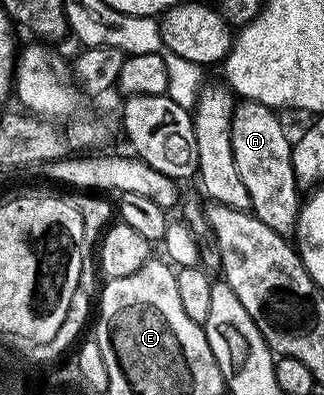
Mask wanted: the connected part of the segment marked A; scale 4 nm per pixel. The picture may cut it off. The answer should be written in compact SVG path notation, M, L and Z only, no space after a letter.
M252 100L239 101L234 108L232 118L232 158L236 158L236 170L240 173L240 178L244 182L244 187L248 190L248 198L250 199L249 211L254 213L256 218L260 218L260 222L264 222L264 226L268 226L268 230L276 230L276 234L290 238L294 236L294 228L298 225L298 211L302 208L303 201L298 200L300 189L296 182L296 174L292 170L292 140L286 137L286 132L281 120L277 117L277 111L273 108L264 106L263 103L254 102Z

